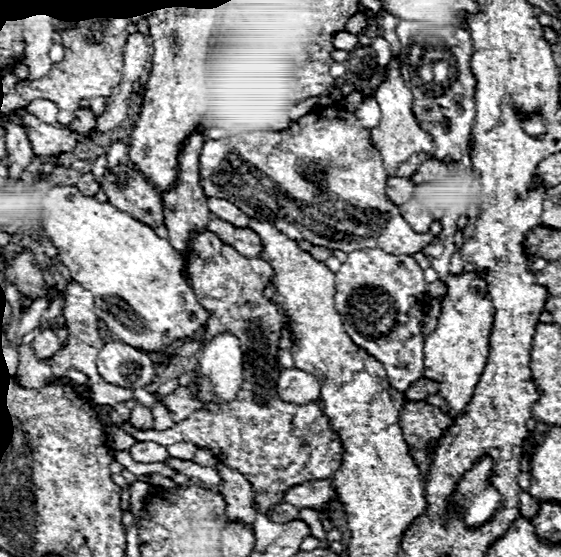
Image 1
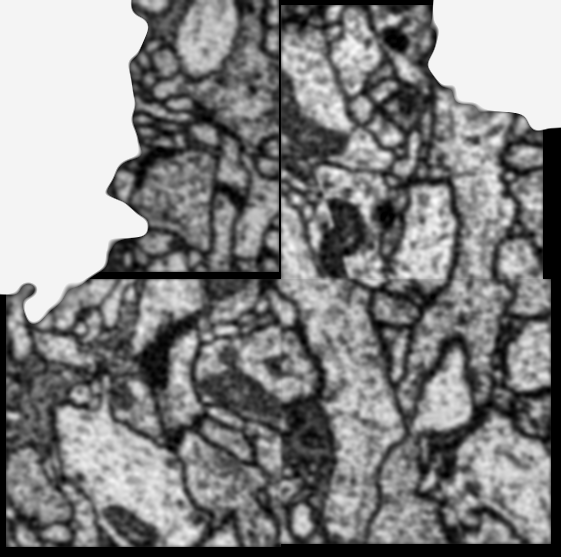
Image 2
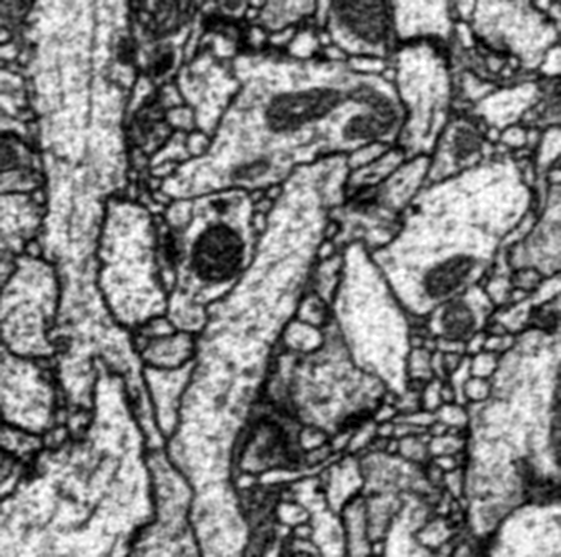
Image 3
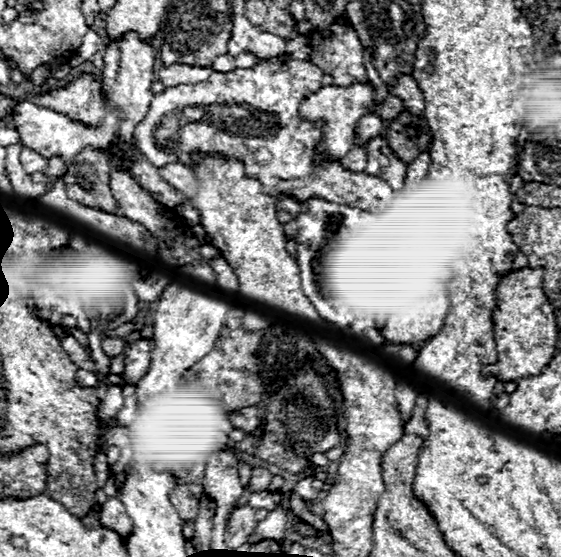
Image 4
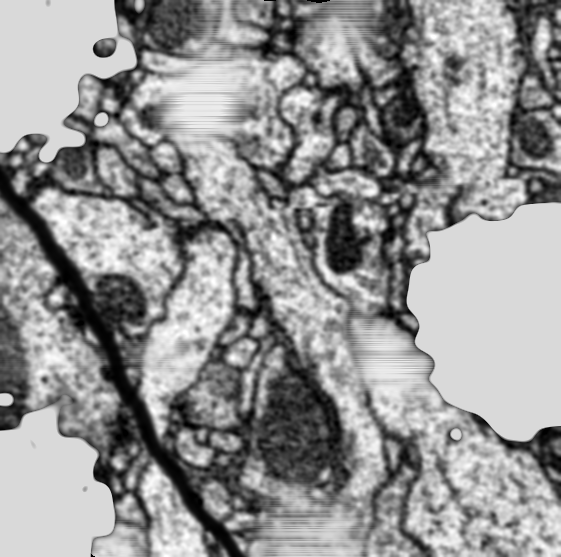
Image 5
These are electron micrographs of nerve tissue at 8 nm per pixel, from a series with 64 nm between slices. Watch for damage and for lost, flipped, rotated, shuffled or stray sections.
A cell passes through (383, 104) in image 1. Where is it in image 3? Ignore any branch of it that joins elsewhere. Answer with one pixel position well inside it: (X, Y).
(204, 86)

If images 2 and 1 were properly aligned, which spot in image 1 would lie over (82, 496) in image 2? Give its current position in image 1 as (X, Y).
(83, 287)

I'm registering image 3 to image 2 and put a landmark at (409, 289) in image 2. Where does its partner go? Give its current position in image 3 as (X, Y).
(151, 336)

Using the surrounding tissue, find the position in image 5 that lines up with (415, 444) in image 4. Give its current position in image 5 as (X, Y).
(405, 479)

